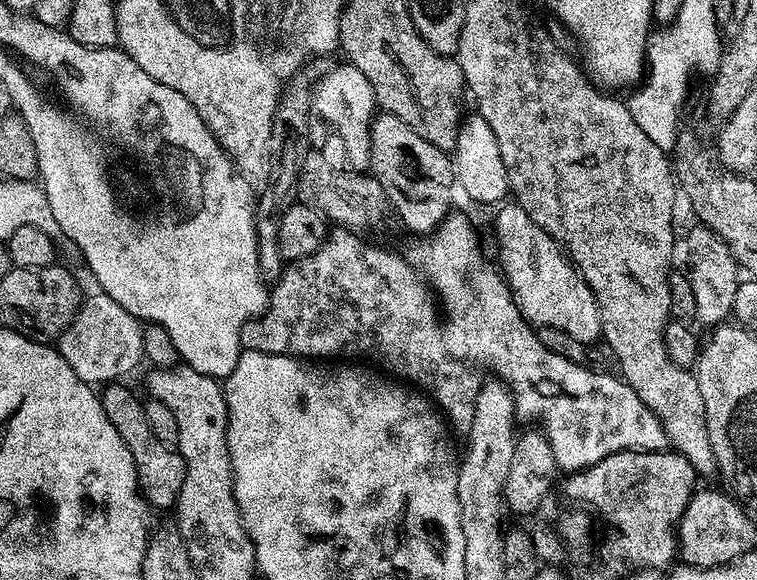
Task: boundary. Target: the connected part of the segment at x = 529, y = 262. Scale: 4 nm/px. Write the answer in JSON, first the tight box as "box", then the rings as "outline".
{"box":[496,203,602,344],"outline":[[[508,203],[499,209],[501,212],[496,216],[496,244],[500,247],[500,262],[504,266],[502,275],[516,298],[516,305],[520,308],[521,314],[533,326],[541,328],[554,326],[558,330],[566,330],[566,334],[570,334],[570,338],[578,338],[578,342],[583,344],[597,343],[602,336],[600,311],[590,286],[586,286],[586,282],[580,277],[575,264],[568,259],[564,249],[557,244],[555,238],[540,229],[534,222],[534,218],[530,218],[530,214],[526,214],[526,210],[522,210],[520,204]]]}

